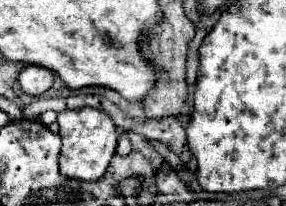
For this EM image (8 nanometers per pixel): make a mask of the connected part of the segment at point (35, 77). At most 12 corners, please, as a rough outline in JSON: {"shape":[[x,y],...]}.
{"shape":[[27,66],[19,76],[25,94],[41,96],[53,86],[53,74]]}

